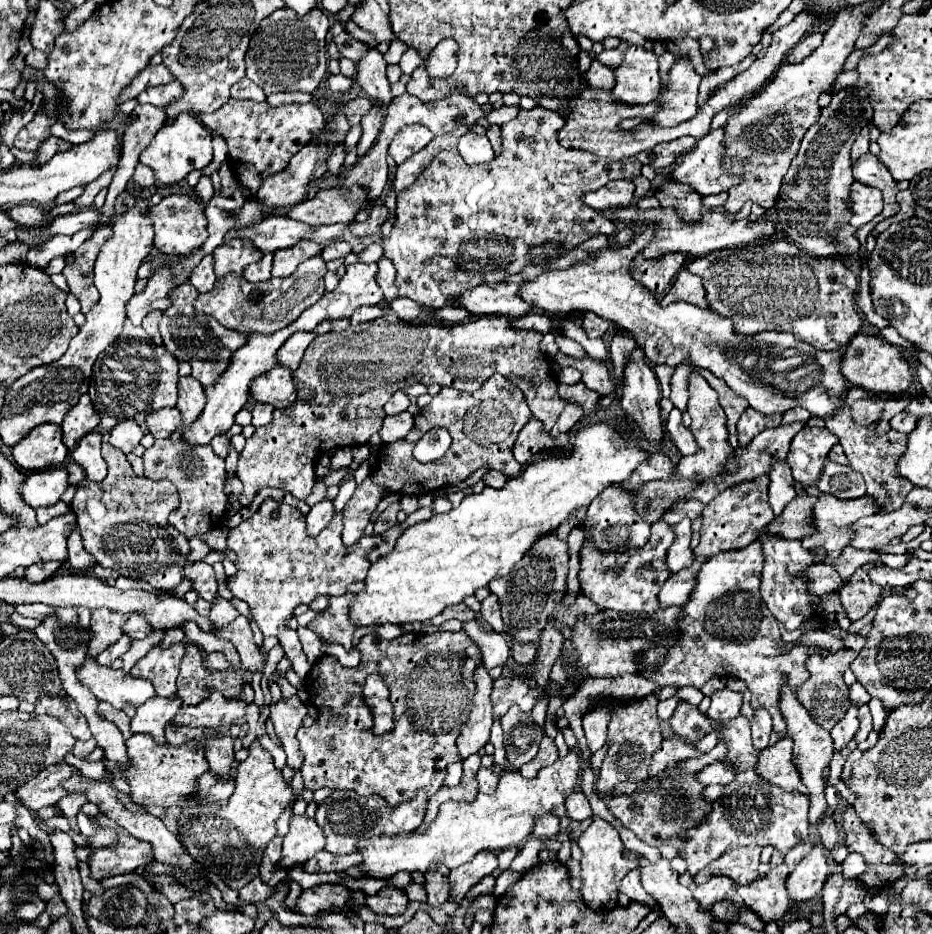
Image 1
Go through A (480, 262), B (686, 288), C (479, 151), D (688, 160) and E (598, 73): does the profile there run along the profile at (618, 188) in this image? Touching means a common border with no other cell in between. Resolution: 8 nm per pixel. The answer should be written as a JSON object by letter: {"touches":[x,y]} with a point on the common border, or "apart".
{"A":{"touches":[596,190]},"B":"apart","C":"apart","D":"apart","E":"apart"}

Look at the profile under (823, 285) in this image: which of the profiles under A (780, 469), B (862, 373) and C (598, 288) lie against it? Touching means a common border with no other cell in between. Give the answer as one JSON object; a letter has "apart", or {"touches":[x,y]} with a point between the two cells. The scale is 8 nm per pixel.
{"A":"apart","B":{"touches":[849,341]},"C":{"touches":[772,330]}}

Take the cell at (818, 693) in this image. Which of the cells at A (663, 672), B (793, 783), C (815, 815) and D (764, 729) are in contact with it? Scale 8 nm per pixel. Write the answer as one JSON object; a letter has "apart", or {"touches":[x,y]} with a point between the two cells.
{"A":{"touches":[805,667]},"B":"apart","C":{"touches":[809,713]},"D":"apart"}

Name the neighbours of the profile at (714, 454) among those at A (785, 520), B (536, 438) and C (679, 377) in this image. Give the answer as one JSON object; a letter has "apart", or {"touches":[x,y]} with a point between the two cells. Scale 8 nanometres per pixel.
{"A":"apart","B":"apart","C":{"touches":[687,390]}}

